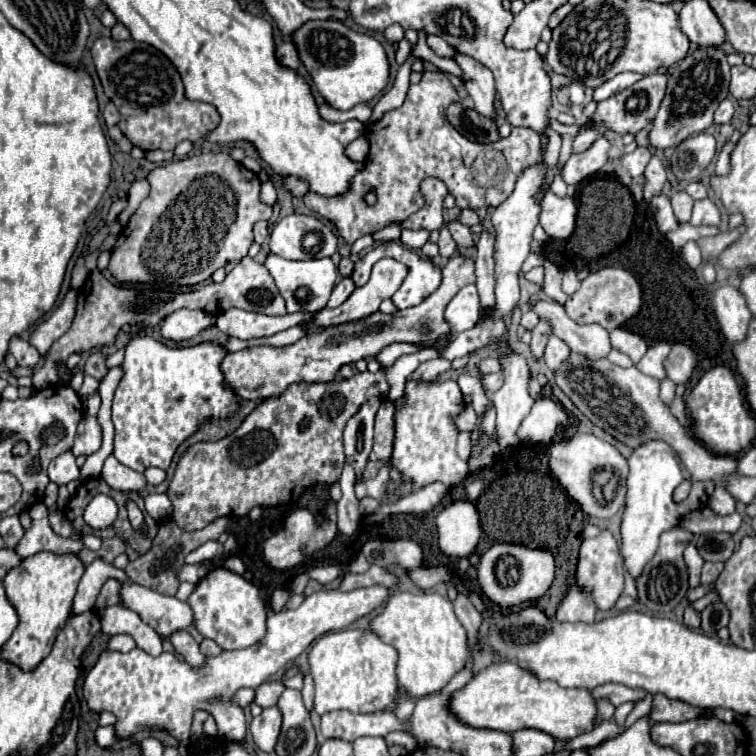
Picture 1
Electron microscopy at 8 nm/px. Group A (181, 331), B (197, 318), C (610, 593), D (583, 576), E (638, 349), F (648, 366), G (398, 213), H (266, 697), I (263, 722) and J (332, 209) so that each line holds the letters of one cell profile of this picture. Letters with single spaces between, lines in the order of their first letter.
A B
C D
E
F
G J
H
I

